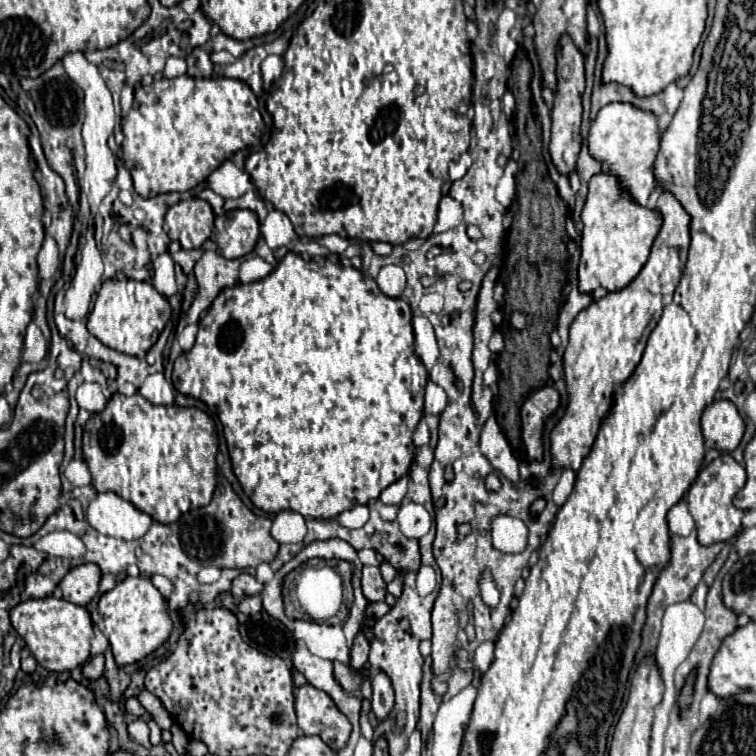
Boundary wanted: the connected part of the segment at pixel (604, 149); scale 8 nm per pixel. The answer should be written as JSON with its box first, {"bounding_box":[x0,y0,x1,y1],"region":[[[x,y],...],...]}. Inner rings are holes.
{"bounding_box":[588,102,660,206],"region":[[[612,102],[610,106],[604,106],[598,112],[588,132],[590,156],[596,158],[600,164],[604,164],[606,170],[612,176],[616,176],[622,194],[626,194],[634,204],[640,204],[640,206],[646,206],[656,186],[656,180],[652,174],[652,164],[656,160],[658,146],[660,146],[660,138],[656,134],[656,122],[658,122],[658,116],[652,112],[638,110],[630,104]]]}

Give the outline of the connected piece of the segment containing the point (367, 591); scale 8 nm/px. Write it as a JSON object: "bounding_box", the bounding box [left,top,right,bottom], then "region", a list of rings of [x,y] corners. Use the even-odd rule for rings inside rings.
{"bounding_box":[362,566,386,602],"region":[[[364,566],[362,568],[362,594],[368,602],[378,602],[384,600],[386,594],[386,584],[380,576],[378,566]]]}

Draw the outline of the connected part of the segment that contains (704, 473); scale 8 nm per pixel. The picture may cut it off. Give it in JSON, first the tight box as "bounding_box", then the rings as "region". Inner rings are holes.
{"bounding_box":[686,454,746,546],"region":[[[720,454],[716,460],[712,460],[708,466],[700,470],[696,482],[692,484],[686,496],[690,514],[696,522],[700,544],[708,546],[714,542],[726,542],[738,534],[744,512],[732,504],[732,498],[736,496],[738,490],[742,490],[744,484],[746,484],[746,470],[730,454]]]}

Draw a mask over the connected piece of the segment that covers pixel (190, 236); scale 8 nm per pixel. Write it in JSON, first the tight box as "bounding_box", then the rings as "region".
{"bounding_box":[164,198,214,249],"region":[[[188,198],[171,206],[164,219],[164,231],[171,241],[177,241],[184,249],[200,248],[212,234],[214,212],[208,202],[200,198]]]}

